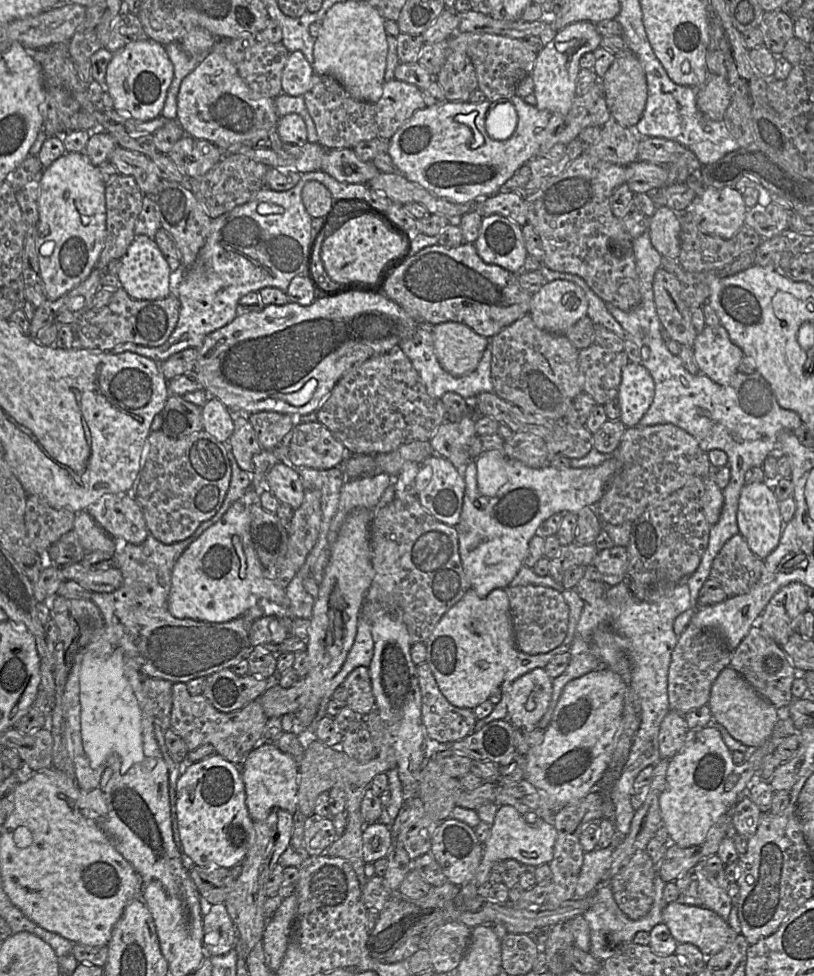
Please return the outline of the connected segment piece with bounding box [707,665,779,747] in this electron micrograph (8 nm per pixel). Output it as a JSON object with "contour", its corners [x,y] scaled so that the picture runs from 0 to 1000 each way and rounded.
{"contour":[[[897,681],[876,699],[869,722],[873,727],[875,738],[891,745],[902,757],[920,765],[936,763],[947,754],[957,737],[955,725],[930,710]]]}

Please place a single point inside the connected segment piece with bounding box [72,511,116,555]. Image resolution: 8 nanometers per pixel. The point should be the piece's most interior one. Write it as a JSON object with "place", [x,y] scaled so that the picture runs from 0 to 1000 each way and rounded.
{"place":[114,551]}

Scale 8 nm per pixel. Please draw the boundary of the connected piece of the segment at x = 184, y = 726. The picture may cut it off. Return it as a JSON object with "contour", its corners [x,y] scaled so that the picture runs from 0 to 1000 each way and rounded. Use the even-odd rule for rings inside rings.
{"contour":[[[213,700],[209,746],[227,760],[231,770],[247,763],[258,762],[264,772],[287,783],[297,783],[302,774],[323,758],[324,745],[329,739],[317,716],[297,726],[274,731],[267,727],[247,711],[235,712],[229,700]]]}

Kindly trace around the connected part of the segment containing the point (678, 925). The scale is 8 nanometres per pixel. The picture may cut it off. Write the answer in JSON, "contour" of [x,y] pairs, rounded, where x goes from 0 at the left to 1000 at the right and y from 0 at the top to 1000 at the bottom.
{"contour":[[[819,925],[813,943],[833,966],[849,966],[866,980],[882,976],[905,958],[893,943],[865,928]]]}

